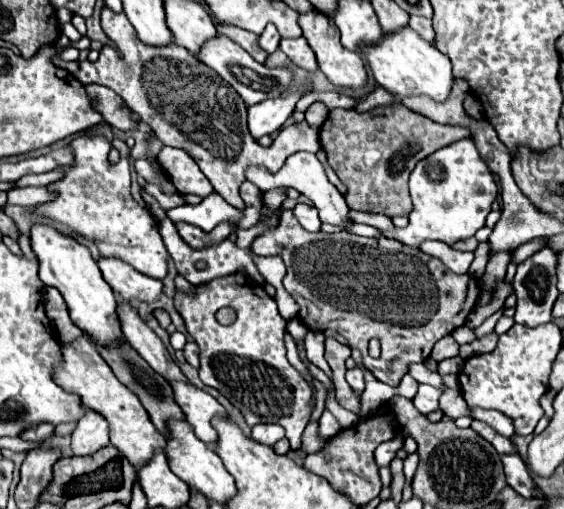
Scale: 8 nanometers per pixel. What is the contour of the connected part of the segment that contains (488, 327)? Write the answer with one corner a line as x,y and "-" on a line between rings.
498,311
498,313
494,313
494,315
490,315
476,331
474,331
474,335
476,335
476,339
482,339
482,337
486,337
486,335
490,335
490,333
494,333
494,325
496,325
496,321
502,317
502,313
504,311

